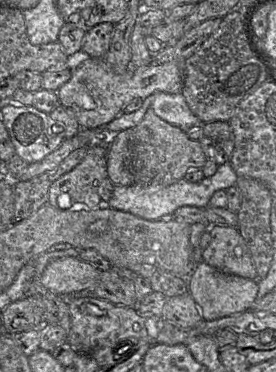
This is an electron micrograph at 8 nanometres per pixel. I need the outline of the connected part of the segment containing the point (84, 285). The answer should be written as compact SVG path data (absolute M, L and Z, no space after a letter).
M62 257L51 261L44 269L40 283L47 290L62 297L71 297L92 289L102 271L80 257Z

